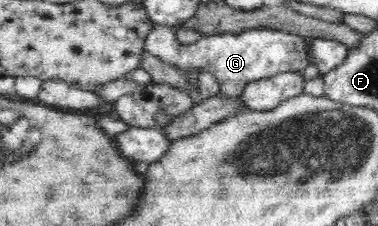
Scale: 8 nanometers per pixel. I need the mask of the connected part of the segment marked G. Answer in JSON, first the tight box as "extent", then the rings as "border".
{"extent":[144,24,310,98],"border":[[[155,24],[144,47],[151,55],[184,72],[207,71],[219,82],[219,94],[234,98],[242,95],[245,84],[287,73],[303,71],[310,64],[309,38],[275,28],[253,28],[240,32],[201,36],[195,43],[181,44],[169,26]]]}

